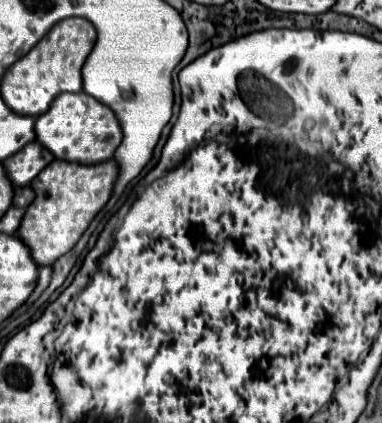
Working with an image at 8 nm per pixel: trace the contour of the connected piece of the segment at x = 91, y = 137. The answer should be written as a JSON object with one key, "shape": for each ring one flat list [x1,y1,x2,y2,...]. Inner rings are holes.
{"shape":[[85,92,57,96,51,108,37,118,35,132,37,140,45,144,45,148,49,148,55,158,79,164,97,164,113,158,113,152,123,140,115,112]]}

